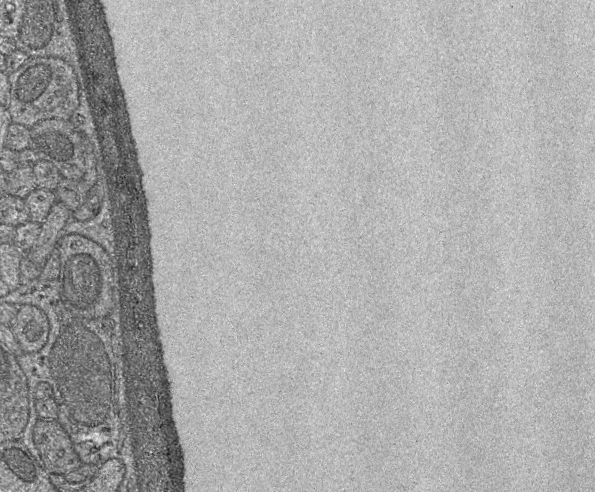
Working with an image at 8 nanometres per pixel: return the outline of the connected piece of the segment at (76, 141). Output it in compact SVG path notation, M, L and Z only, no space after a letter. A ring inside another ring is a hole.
M50 118L29 128L29 148L51 162L61 177L78 181L85 172L83 136L69 120Z

